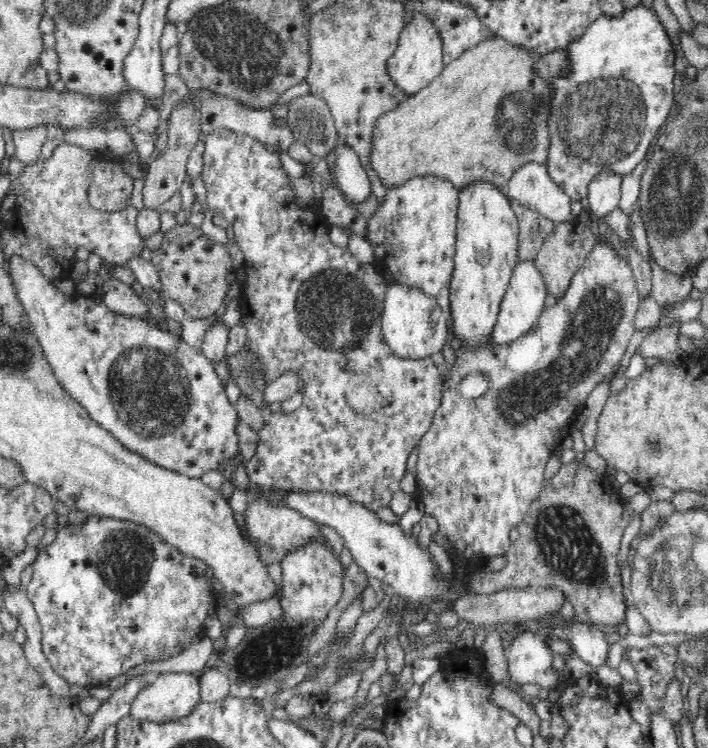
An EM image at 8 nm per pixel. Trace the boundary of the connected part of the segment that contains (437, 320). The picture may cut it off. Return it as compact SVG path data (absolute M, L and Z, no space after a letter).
M397 282L386 289L381 318L382 336L389 349L401 360L418 360L441 352L448 338L450 324L447 318L438 301L420 289Z

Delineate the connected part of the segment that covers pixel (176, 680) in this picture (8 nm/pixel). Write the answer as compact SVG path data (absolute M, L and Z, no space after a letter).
M168 673L154 676L150 684L138 694L133 701L128 716L138 721L167 722L189 716L199 703L200 697L199 678L192 673Z

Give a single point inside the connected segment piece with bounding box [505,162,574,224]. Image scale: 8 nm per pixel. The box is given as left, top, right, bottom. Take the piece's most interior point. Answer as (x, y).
(531, 185)

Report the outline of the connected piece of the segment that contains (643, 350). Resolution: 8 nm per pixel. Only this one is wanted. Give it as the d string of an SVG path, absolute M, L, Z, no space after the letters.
M673 322L666 326L660 326L645 336L638 350L645 358L658 356L664 362L678 362L683 354L677 345L677 338L681 334L680 327L683 323Z

